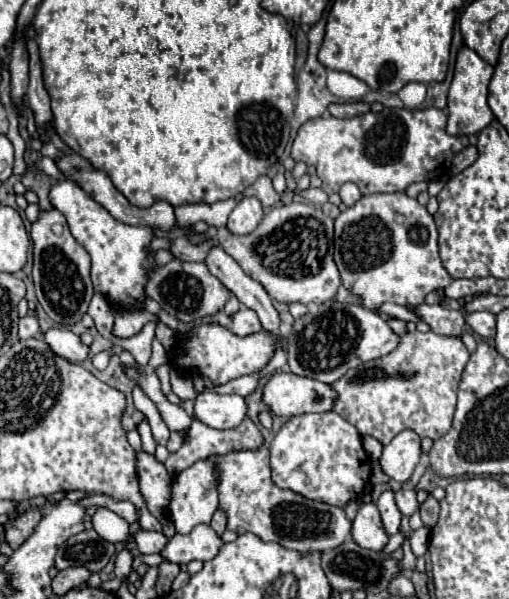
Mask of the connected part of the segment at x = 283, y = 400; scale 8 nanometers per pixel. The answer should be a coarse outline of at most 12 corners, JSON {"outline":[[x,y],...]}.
{"outline":[[271,375],[263,403],[285,417],[331,411],[327,383]]}

